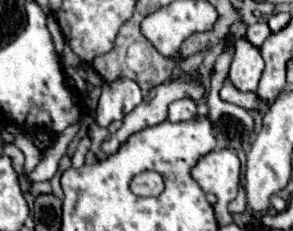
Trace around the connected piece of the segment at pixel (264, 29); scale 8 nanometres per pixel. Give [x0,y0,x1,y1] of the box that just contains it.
[244,20,270,48]

